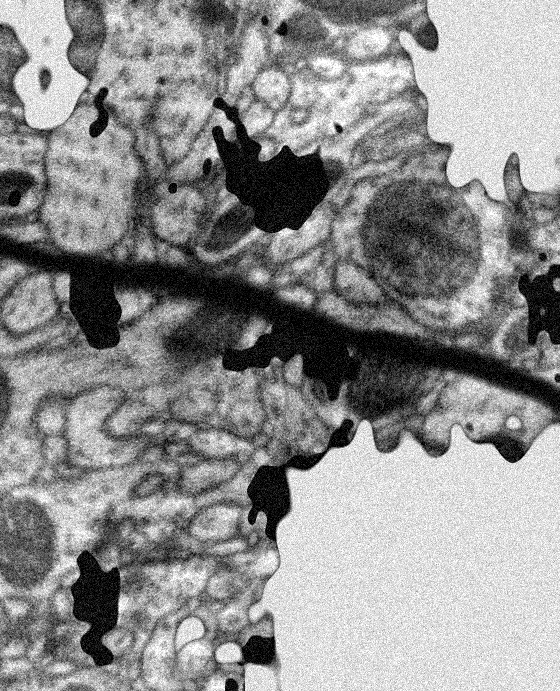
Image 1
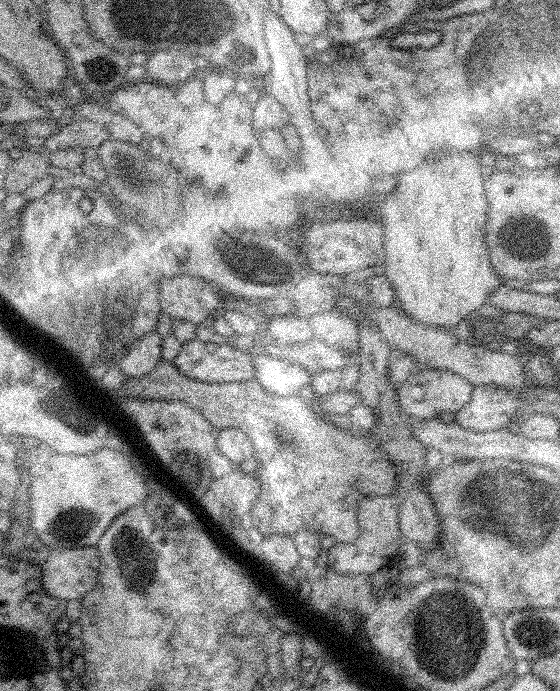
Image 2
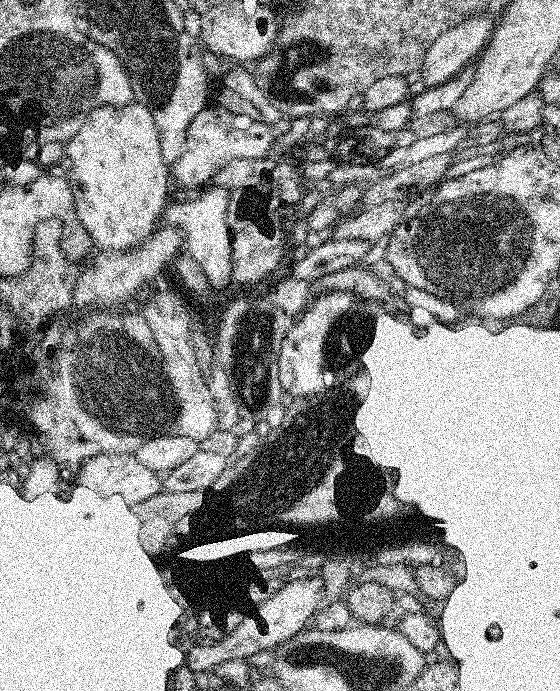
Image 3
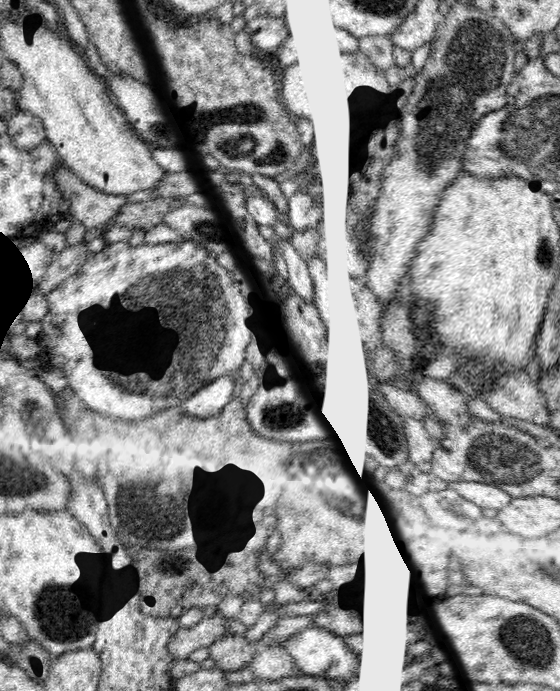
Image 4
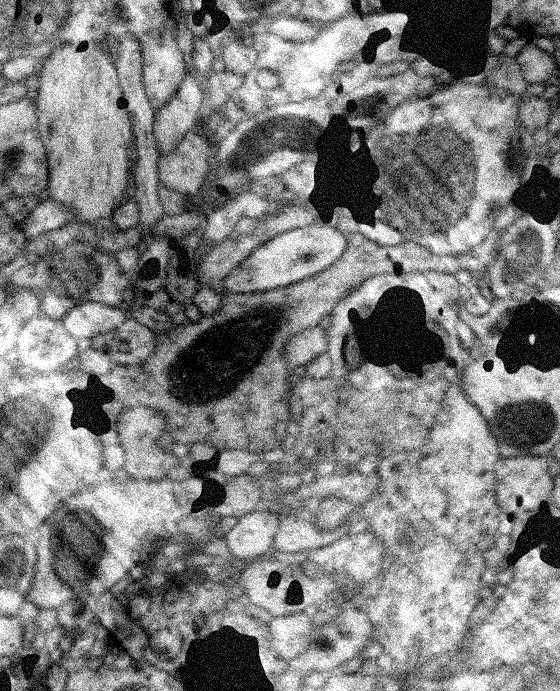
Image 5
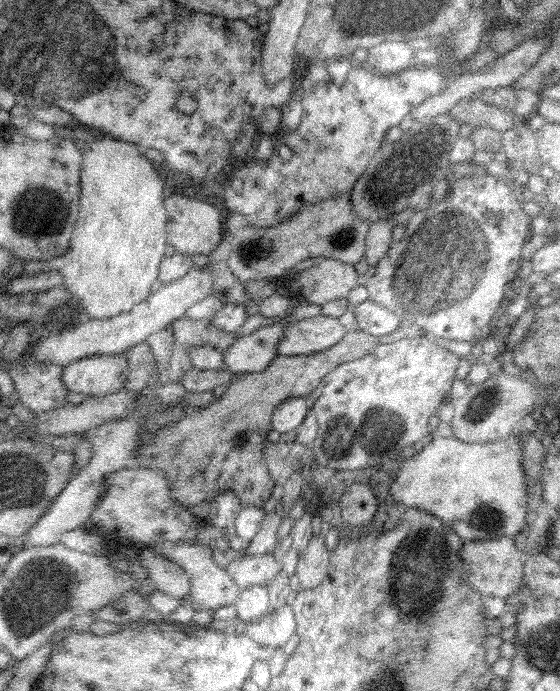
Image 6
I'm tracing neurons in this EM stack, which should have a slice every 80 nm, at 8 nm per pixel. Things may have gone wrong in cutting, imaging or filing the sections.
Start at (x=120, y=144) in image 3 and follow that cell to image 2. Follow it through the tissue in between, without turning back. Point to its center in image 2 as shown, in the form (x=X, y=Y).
(x=435, y=255)

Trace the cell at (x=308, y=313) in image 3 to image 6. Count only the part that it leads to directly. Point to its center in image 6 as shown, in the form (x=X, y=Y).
(x=314, y=335)

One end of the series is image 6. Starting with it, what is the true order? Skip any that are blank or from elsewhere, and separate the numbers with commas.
6, 2, 1, 5, 4, 3

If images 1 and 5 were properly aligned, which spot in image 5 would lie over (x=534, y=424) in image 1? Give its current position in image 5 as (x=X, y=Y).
(x=548, y=396)

